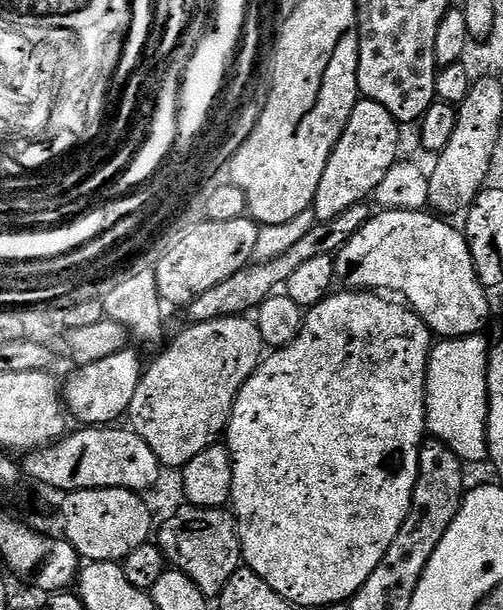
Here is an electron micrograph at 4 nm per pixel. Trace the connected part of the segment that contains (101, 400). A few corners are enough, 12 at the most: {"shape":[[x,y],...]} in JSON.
{"shape":[[133,347],[82,365],[64,406],[85,427],[130,410],[143,362]]}

